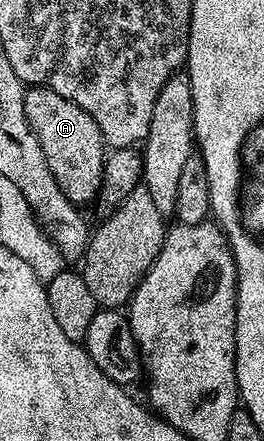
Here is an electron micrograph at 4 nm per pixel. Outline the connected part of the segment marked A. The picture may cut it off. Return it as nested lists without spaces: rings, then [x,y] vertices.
[[[32,86],[25,91],[24,109],[28,125],[42,146],[50,174],[54,174],[62,194],[71,204],[91,205],[100,189],[106,157],[104,136],[98,130],[94,118],[90,118],[82,106],[43,86]]]

